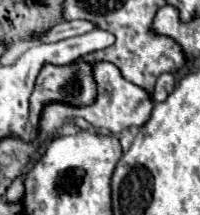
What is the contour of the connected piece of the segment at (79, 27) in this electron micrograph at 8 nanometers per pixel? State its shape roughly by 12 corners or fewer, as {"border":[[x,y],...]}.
{"border":[[86,19],[62,21],[52,27],[42,43],[52,43],[94,31]]}

